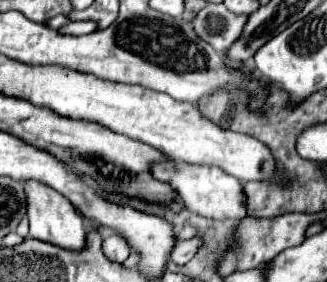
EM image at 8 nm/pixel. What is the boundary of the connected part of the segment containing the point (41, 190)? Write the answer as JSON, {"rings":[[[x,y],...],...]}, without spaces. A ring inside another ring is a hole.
{"rings":[[[25,185],[25,193],[29,197],[27,217],[31,225],[31,239],[51,243],[67,251],[85,249],[85,223],[81,221],[81,217],[77,217],[77,211],[69,205],[69,201],[65,201],[65,197],[61,197],[61,193],[57,193],[55,189],[45,189],[45,185]]]}

